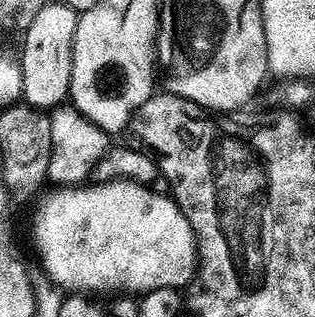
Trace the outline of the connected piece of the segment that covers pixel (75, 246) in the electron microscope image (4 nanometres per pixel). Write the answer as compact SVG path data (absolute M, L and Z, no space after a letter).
M115 179L111 183L90 182L88 185L57 185L52 188L37 203L37 208L33 211L33 247L37 250L37 255L41 258L39 267L54 285L65 293L84 293L89 297L105 295L108 291L126 291L129 295L140 297L148 294L149 291L172 287L174 289L185 289L185 286L195 279L197 269L197 243L193 240L193 230L183 217L183 213L177 208L177 203L168 194L160 195L157 191L152 191L152 186L135 183L132 179Z

